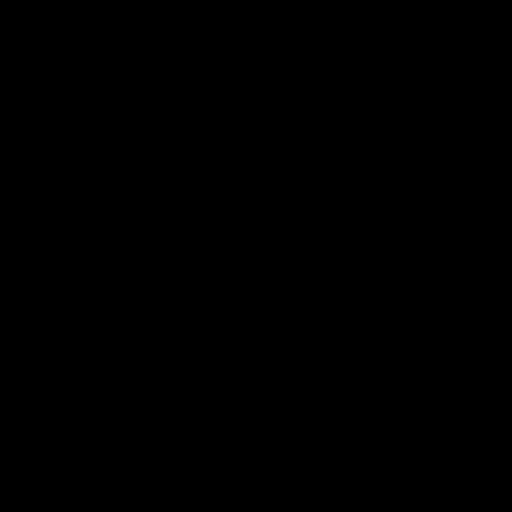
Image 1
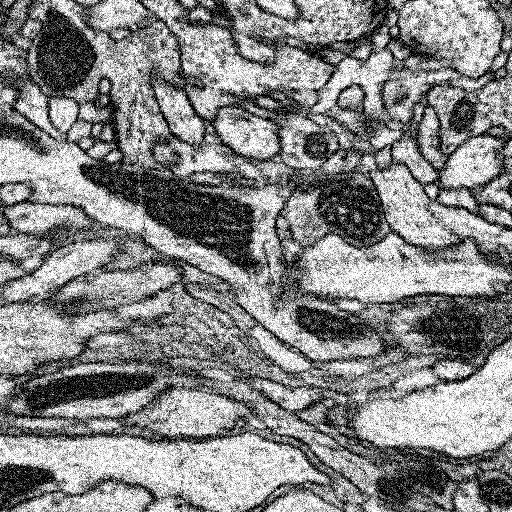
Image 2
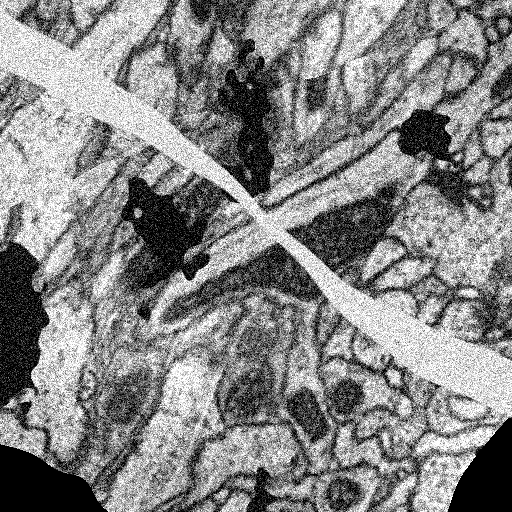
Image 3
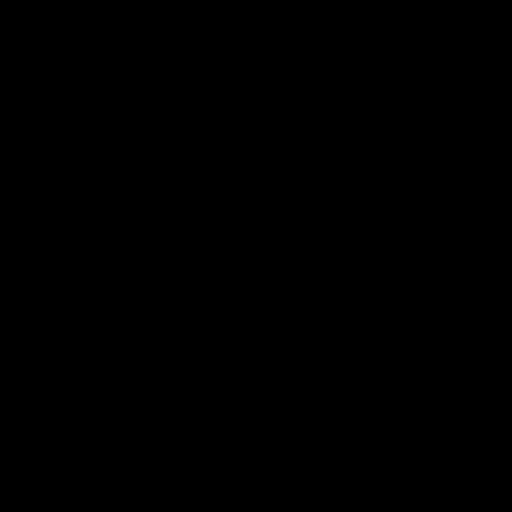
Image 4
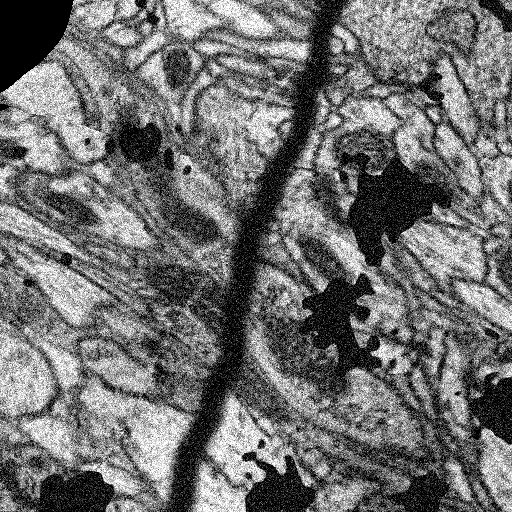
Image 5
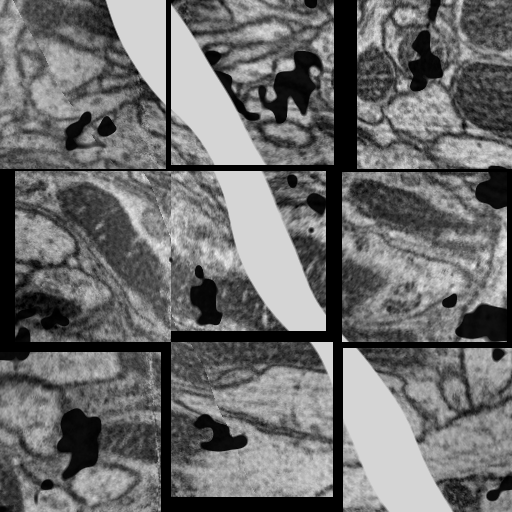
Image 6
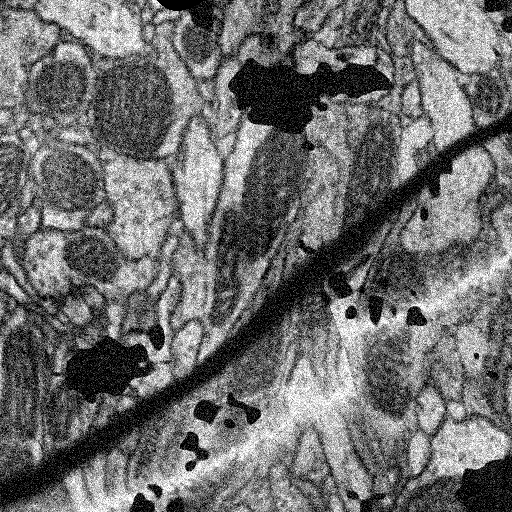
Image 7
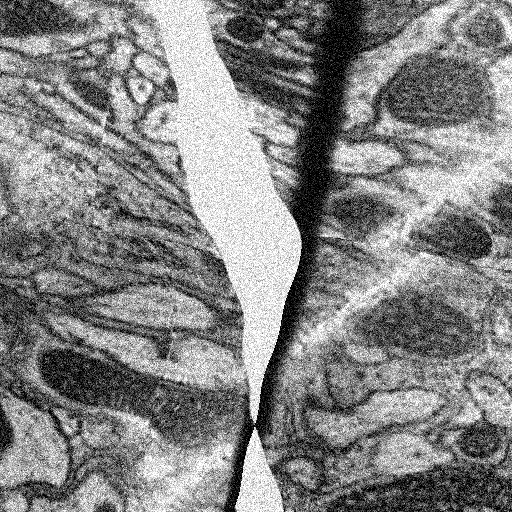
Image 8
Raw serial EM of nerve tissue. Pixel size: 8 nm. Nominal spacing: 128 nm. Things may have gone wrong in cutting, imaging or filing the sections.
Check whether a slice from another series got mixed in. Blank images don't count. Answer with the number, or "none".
none

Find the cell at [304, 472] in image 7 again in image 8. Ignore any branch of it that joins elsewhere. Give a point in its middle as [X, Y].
[55, 282]

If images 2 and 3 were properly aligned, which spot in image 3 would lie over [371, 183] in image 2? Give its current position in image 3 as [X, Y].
[269, 427]

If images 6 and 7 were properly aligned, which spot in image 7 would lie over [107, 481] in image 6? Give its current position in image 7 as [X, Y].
[427, 378]

